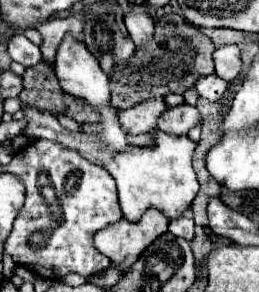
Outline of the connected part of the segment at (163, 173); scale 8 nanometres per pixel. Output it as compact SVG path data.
M22 106L22 110L24 110L24 116L28 118L28 130L24 130L26 136L60 140L64 146L80 150L84 156L92 158L92 162L104 166L112 174L118 186L122 214L130 222L138 222L138 218L150 206L160 208L160 212L166 218L176 220L182 216L182 212L192 204L194 196L198 194L198 180L192 168L192 156L194 156L196 144L188 136L172 136L172 134L156 130L156 140L152 146L144 146L144 148L134 146L132 150L124 154L114 154L112 150L100 150L100 146L92 146L92 138L88 138L88 134L70 132L62 128L56 116L52 114L40 114L26 106Z

